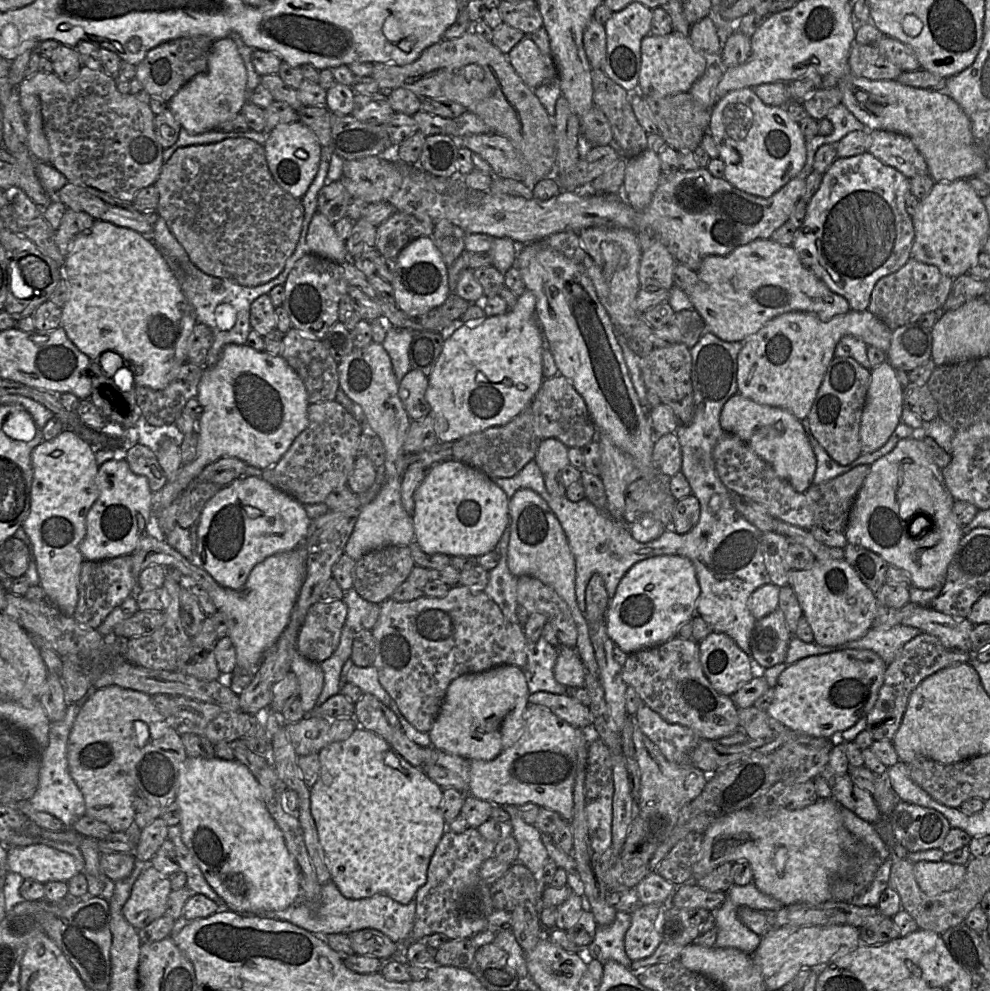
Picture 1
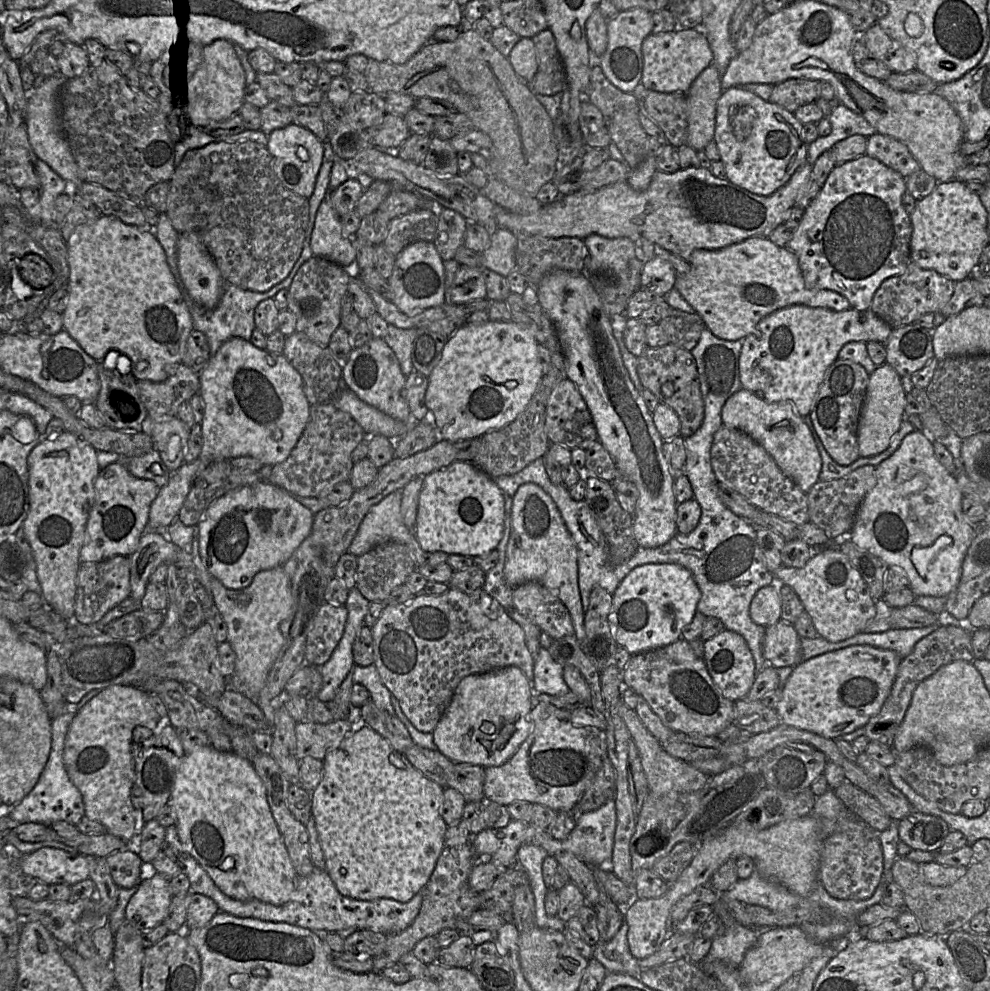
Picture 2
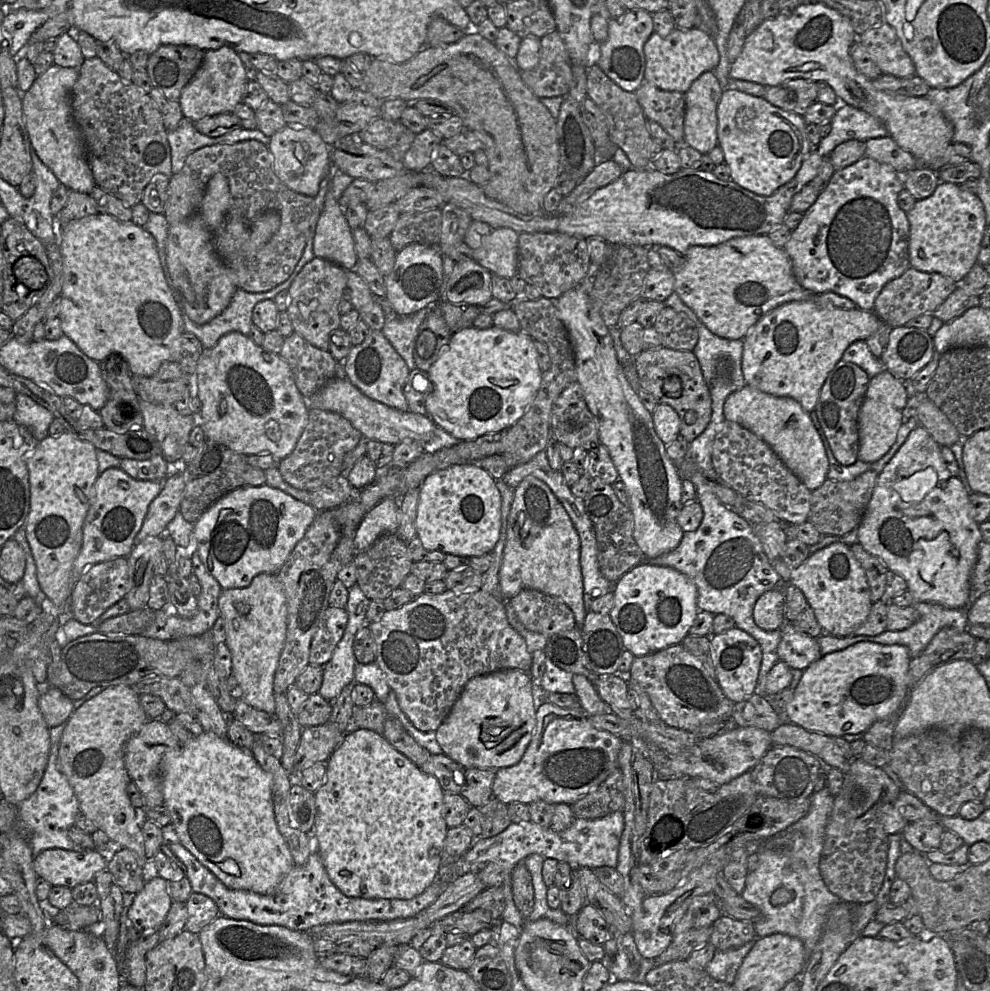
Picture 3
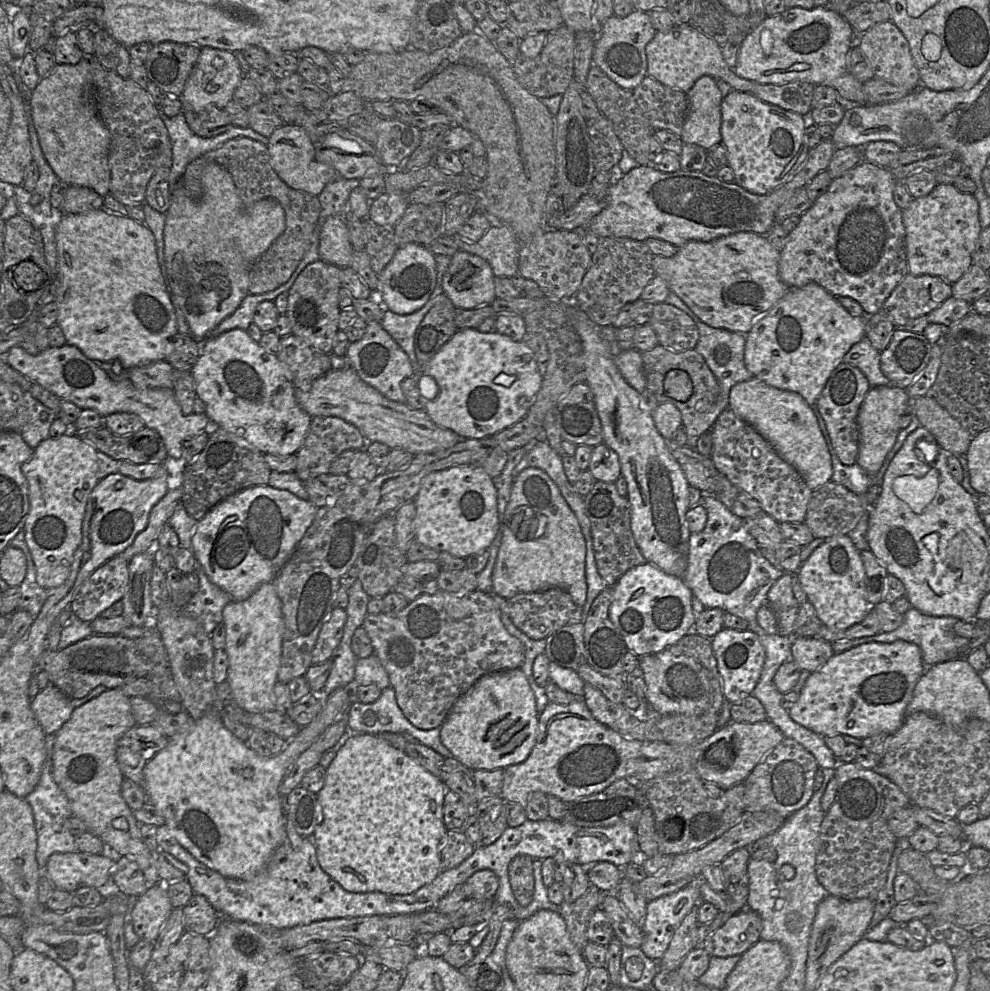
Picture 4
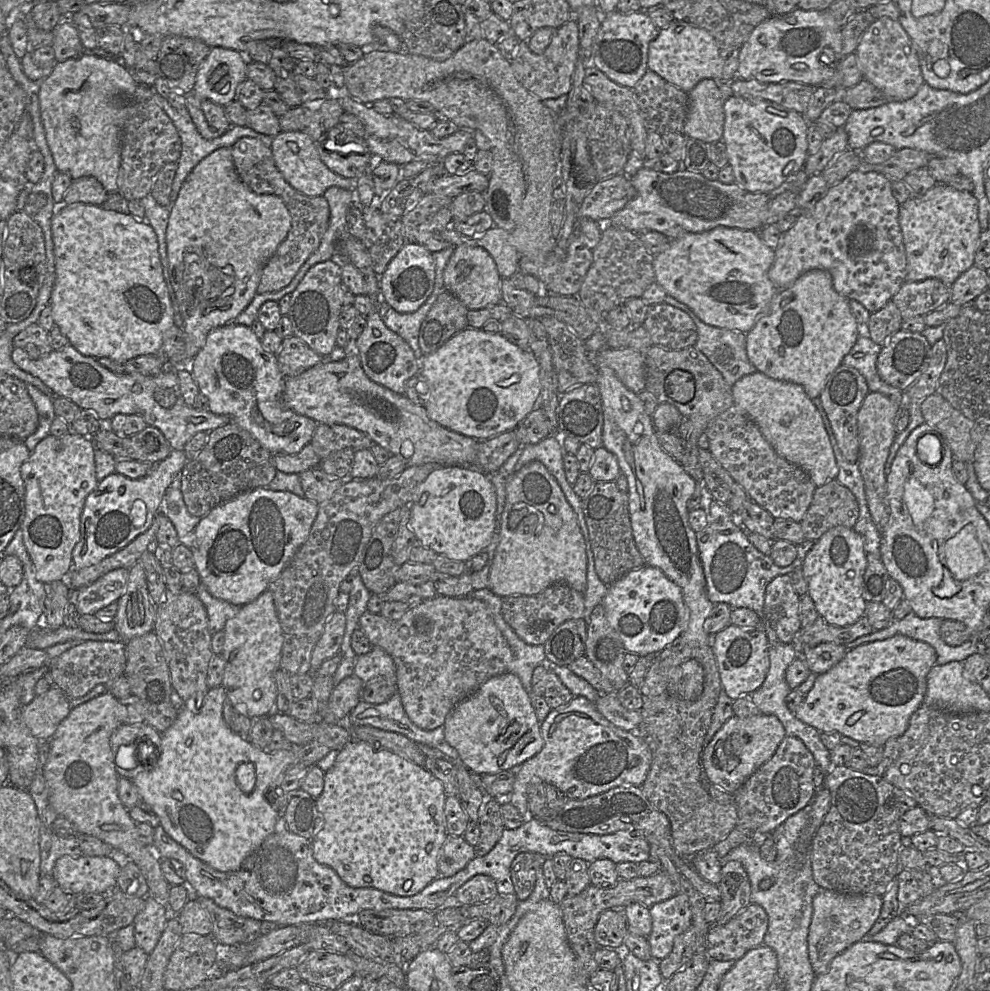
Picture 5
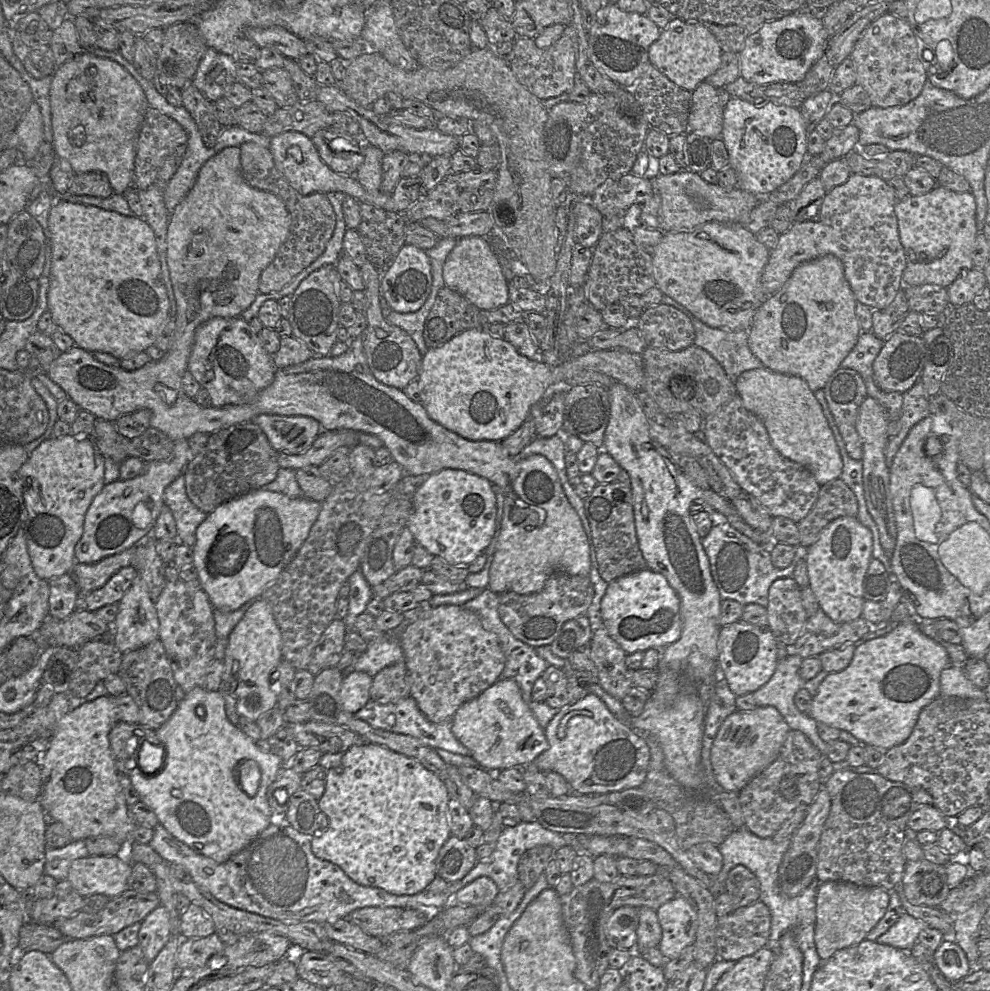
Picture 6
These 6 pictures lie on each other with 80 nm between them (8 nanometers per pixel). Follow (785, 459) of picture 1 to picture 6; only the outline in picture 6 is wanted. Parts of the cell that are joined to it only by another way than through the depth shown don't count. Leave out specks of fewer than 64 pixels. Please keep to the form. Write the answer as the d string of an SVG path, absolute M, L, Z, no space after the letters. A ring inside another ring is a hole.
M762 367L743 372L735 387L745 407L761 419L783 457L807 468L820 486L840 478L843 461L839 448L820 403L804 379Z

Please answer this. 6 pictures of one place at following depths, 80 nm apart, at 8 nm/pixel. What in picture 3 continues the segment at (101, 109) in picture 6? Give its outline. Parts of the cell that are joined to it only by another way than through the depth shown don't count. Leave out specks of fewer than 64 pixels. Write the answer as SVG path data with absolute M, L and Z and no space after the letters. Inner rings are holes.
M53 64L36 78L27 92L22 93L22 110L31 146L40 160L70 191L90 194L96 183L71 108L71 91L78 76L79 68Z

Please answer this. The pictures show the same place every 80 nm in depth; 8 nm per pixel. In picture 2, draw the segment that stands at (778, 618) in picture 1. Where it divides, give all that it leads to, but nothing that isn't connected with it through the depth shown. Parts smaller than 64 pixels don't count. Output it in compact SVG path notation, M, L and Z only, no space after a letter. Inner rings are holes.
M779 620L766 627L762 655L767 666L794 667L801 660L801 638L792 624Z

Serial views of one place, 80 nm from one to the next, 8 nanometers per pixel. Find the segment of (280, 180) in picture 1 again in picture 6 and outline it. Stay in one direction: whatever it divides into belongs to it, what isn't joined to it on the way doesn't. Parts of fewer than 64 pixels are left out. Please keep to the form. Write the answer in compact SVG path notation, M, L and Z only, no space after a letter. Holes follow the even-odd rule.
M288 131L272 137L269 150L273 156L276 169L302 195L312 193L327 194L332 191L338 191L352 196L359 203L370 204L386 211L396 212L391 194L380 190L369 191L357 181L355 176L344 176L333 171L321 160L311 138L303 133Z

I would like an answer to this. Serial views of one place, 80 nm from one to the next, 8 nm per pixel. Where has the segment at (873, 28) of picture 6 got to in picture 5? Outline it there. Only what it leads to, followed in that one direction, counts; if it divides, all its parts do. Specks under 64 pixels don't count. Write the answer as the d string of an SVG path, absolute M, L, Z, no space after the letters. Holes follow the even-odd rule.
M875 19L861 37L855 53L863 78L877 87L888 102L912 98L924 83L917 51L898 20Z

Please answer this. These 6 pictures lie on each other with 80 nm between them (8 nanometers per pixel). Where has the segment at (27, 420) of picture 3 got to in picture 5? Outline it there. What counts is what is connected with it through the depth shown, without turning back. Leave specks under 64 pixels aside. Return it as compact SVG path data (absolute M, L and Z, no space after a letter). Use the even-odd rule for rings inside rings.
M26 384L26 387L39 415L37 430L24 440L28 450L32 452L41 440L51 435L50 428L56 418L56 414L51 396L45 395L34 385Z

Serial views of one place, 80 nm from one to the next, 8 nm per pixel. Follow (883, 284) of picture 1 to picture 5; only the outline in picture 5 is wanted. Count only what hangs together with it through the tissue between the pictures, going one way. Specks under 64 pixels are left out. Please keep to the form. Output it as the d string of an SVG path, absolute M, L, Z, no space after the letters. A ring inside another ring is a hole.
M929 278L916 282L904 281L891 300L899 309L902 320L908 320L944 306L950 298L950 286Z

